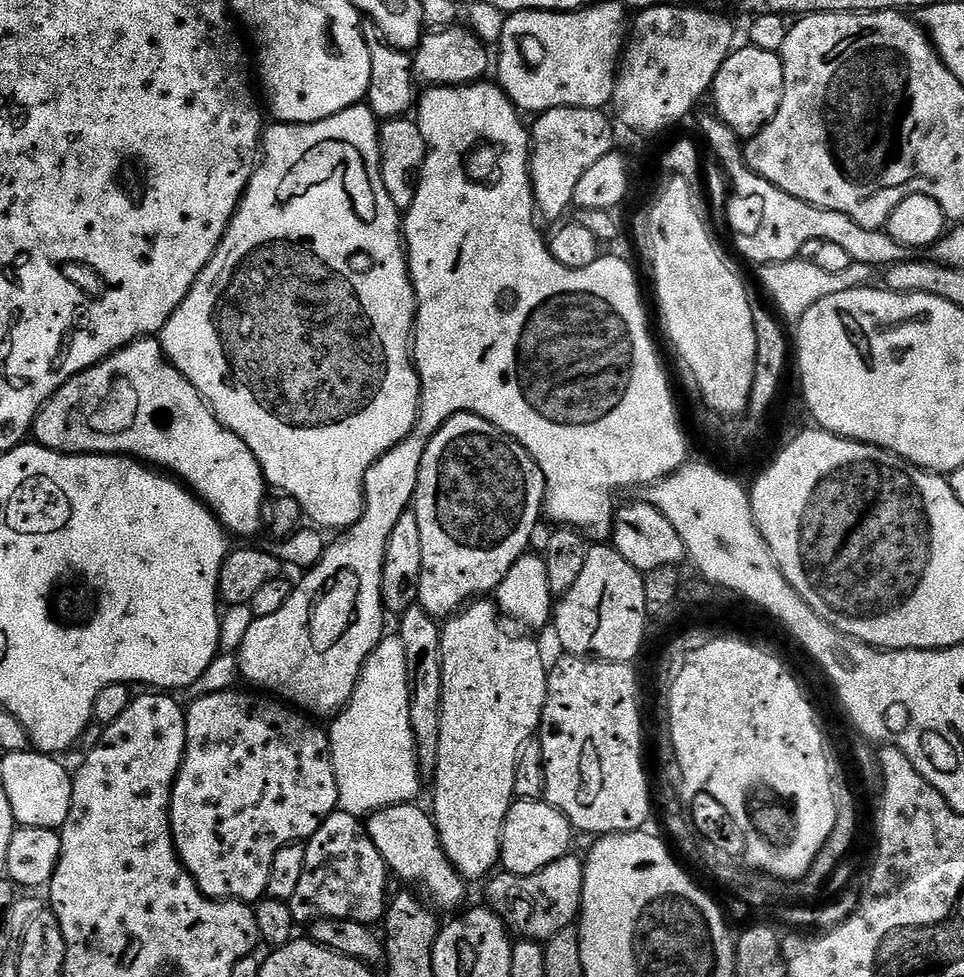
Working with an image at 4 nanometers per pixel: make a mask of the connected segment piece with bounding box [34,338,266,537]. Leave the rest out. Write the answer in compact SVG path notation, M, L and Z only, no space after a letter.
M141 338L135 340L134 343L126 345L122 351L115 352L113 356L107 356L101 364L96 364L82 374L70 378L70 382L61 384L59 390L45 402L42 410L36 415L34 440L35 443L41 444L44 448L49 448L55 452L64 452L67 456L131 456L133 460L139 460L157 470L163 470L179 480L192 495L198 497L199 500L203 500L233 537L252 536L259 530L260 523L262 525L265 523L266 504L264 506L264 488L266 489L266 481L258 458L254 458L250 446L246 446L246 442L242 442L242 438L238 434L230 431L212 413L212 408L209 406L208 401L201 396L198 389L168 361L159 339Z

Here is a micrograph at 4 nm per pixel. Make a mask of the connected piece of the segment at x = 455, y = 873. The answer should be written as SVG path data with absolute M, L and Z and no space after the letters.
M416 802L395 804L373 812L366 820L368 833L374 846L378 846L378 854L382 854L382 858L388 863L389 873L395 879L397 876L400 880L420 884L419 891L437 909L456 907L459 909L461 907L459 904L464 900L466 881L444 853L435 819L425 809L424 813L418 805Z

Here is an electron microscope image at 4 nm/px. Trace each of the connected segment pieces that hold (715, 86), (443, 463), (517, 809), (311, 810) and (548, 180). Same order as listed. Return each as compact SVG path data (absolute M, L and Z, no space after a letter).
M737 47L726 62L722 62L722 70L718 70L710 89L710 101L716 107L713 108L715 115L730 126L734 135L751 138L770 123L774 114L778 114L778 106L782 106L784 64L775 52L743 47Z
M456 412L452 415L430 438L430 442L422 454L422 466L418 474L418 486L414 501L414 511L418 518L418 527L422 538L422 578L420 579L418 603L437 620L444 622L455 616L469 602L487 597L500 585L502 578L506 578L506 574L510 574L510 566L514 566L514 562L518 562L518 558L522 558L529 551L530 534L534 530L534 526L541 523L542 520L545 495L546 478L542 474L542 470L532 461L531 454L513 436L508 436L502 430L498 430L498 426L486 422L486 418L475 416L473 412Z
M516 800L510 806L502 826L500 864L503 871L510 874L534 874L558 862L558 858L569 855L572 836L572 823L547 800Z
M229 690L227 692L211 693L208 696L198 697L187 705L184 717L186 718L186 750L184 761L178 770L178 778L172 787L172 801L170 802L170 822L172 823L172 837L176 853L184 864L184 869L191 874L194 882L202 890L204 896L212 900L239 900L242 904L255 905L255 900L265 899L270 870L274 862L274 854L282 850L287 844L306 842L316 833L318 826L326 822L330 813L337 811L340 799L338 798L338 782L332 765L332 742L327 731L324 732L307 715L284 702L277 702L263 695L251 696L248 692Z
M555 108L539 113L533 119L536 121L530 124L532 189L537 213L543 219L545 216L555 222L563 221L568 208L573 207L572 199L578 181L584 177L586 170L590 170L590 166L594 166L594 162L598 162L598 158L613 151L613 121L608 121L604 114L599 108Z

